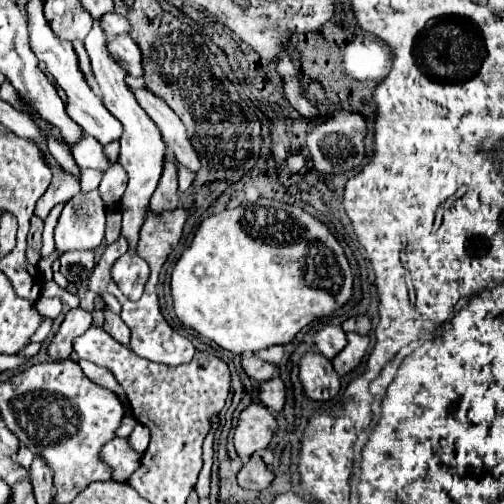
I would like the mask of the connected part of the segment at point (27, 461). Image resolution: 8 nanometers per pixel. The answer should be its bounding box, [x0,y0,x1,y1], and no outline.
[16,445,34,470]

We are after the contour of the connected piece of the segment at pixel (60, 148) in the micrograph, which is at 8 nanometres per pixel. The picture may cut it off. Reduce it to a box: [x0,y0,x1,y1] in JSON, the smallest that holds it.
[47,135,79,180]

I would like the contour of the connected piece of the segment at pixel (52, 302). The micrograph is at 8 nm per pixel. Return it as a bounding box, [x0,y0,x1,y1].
[35,296,61,318]

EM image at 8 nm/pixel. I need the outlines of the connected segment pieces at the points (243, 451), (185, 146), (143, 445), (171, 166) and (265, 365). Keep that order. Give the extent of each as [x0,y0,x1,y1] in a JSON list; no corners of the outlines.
[[235,402,277,460],[133,88,201,172],[129,424,149,452],[151,158,179,212],[241,356,279,382]]

